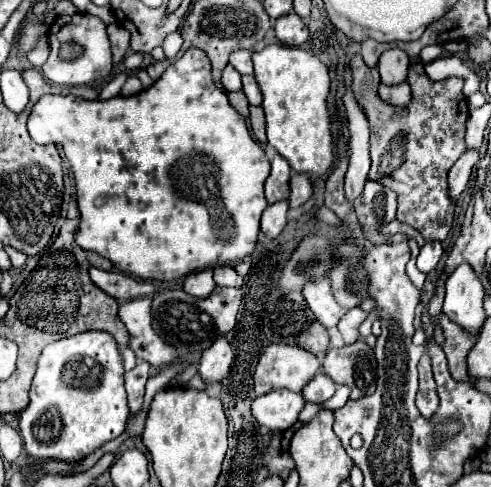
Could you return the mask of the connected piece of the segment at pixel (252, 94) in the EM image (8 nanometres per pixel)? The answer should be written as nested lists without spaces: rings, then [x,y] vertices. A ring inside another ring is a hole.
[[[244,75],[244,77],[242,77],[242,83],[244,83],[242,91],[246,93],[250,105],[260,105],[260,103],[262,103],[262,93],[260,93],[260,87],[258,87],[254,75]]]

